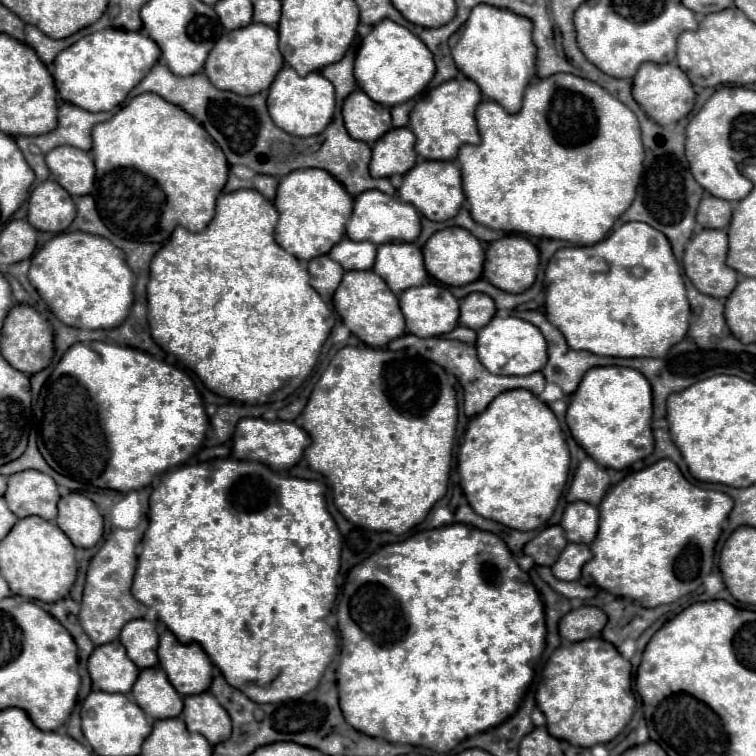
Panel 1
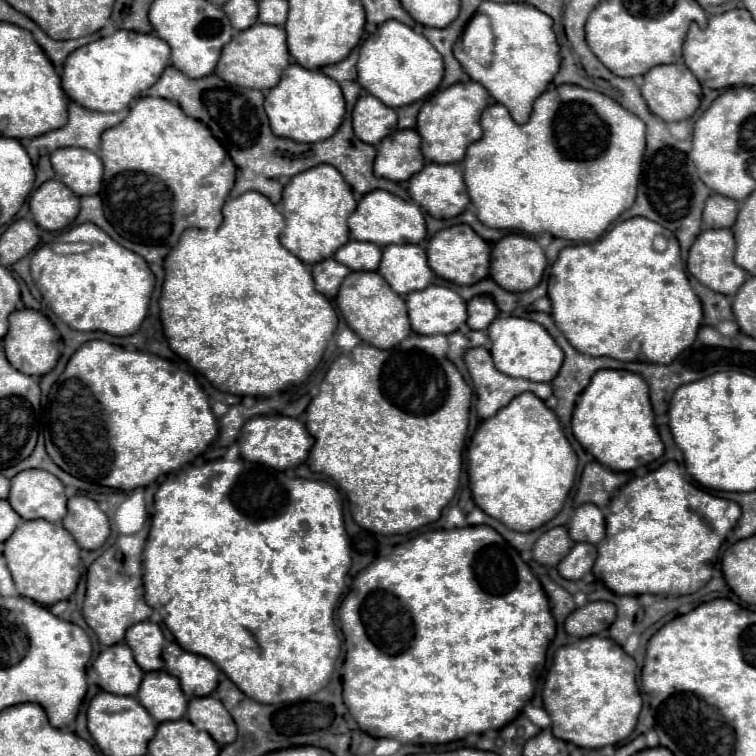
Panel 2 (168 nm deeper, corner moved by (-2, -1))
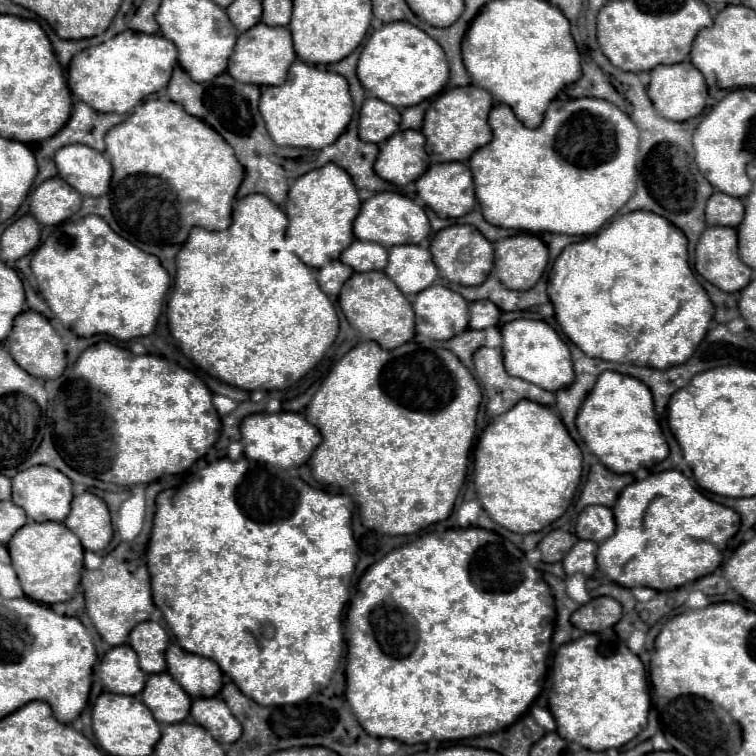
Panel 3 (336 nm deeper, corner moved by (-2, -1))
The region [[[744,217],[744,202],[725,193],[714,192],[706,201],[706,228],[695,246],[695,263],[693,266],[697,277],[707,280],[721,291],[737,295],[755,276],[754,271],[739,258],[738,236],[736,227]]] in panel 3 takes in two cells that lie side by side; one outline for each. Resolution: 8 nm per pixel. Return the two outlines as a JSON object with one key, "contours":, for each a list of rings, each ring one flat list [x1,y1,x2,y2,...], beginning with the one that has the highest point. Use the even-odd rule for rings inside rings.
{"contours":[[[714,192,706,201,705,221,708,226,736,228,744,217,744,202,725,193]],[[707,225,696,244,693,270,697,277,707,280,721,291,734,295,752,281,754,271,739,258,736,228]]]}

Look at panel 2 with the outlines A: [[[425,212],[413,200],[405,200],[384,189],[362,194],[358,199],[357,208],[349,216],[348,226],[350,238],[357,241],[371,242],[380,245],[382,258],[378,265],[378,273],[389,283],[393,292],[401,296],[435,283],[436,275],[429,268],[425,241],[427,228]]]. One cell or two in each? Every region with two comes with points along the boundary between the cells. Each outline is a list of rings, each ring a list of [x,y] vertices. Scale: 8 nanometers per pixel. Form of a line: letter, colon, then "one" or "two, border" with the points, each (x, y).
A: two, border (422, 244), (411, 242), (391, 243), (381, 247)

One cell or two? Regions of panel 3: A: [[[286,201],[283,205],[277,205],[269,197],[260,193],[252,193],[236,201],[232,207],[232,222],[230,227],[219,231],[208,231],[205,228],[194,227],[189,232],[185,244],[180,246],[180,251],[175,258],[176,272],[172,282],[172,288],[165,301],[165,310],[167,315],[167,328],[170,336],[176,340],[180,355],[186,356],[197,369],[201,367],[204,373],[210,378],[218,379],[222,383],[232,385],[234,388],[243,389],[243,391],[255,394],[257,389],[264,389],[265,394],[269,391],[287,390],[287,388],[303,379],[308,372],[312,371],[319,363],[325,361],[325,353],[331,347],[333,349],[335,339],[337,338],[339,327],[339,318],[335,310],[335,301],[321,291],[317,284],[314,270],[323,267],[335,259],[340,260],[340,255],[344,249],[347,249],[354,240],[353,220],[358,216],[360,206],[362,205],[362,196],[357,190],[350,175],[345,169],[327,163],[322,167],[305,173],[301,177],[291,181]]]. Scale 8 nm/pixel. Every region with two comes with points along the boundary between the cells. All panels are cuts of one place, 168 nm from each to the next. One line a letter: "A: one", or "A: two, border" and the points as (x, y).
A: two, border (276, 206), (287, 217), (287, 226), (284, 230), (285, 246), (314, 269)

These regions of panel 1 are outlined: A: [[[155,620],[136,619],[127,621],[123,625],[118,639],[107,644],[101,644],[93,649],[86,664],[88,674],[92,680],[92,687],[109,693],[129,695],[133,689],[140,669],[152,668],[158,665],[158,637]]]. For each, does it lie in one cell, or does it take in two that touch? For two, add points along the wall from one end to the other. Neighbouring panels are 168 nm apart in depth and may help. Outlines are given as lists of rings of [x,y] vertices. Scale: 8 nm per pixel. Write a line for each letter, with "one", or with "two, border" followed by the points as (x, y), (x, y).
A: two, border (118, 639), (126, 655), (139, 669)

